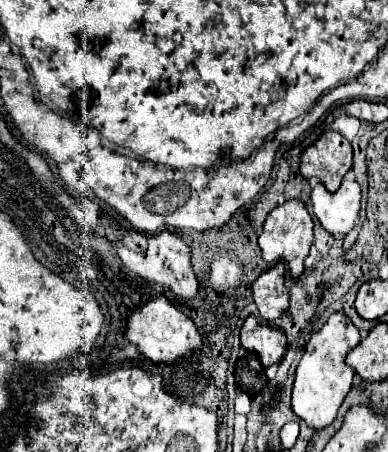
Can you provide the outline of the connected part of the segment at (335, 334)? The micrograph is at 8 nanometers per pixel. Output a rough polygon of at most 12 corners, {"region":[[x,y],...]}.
{"region":[[334,312],[296,366],[292,410],[312,428],[334,422],[354,370],[358,328]]}

